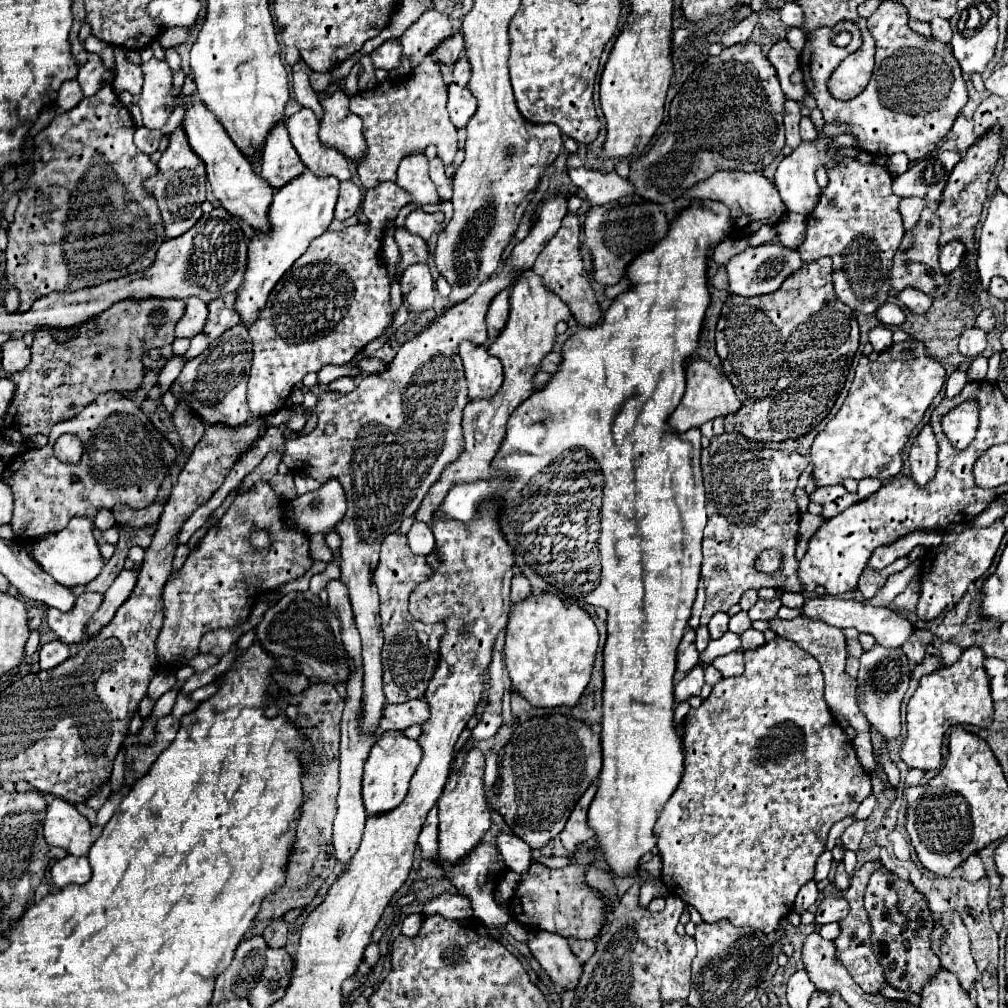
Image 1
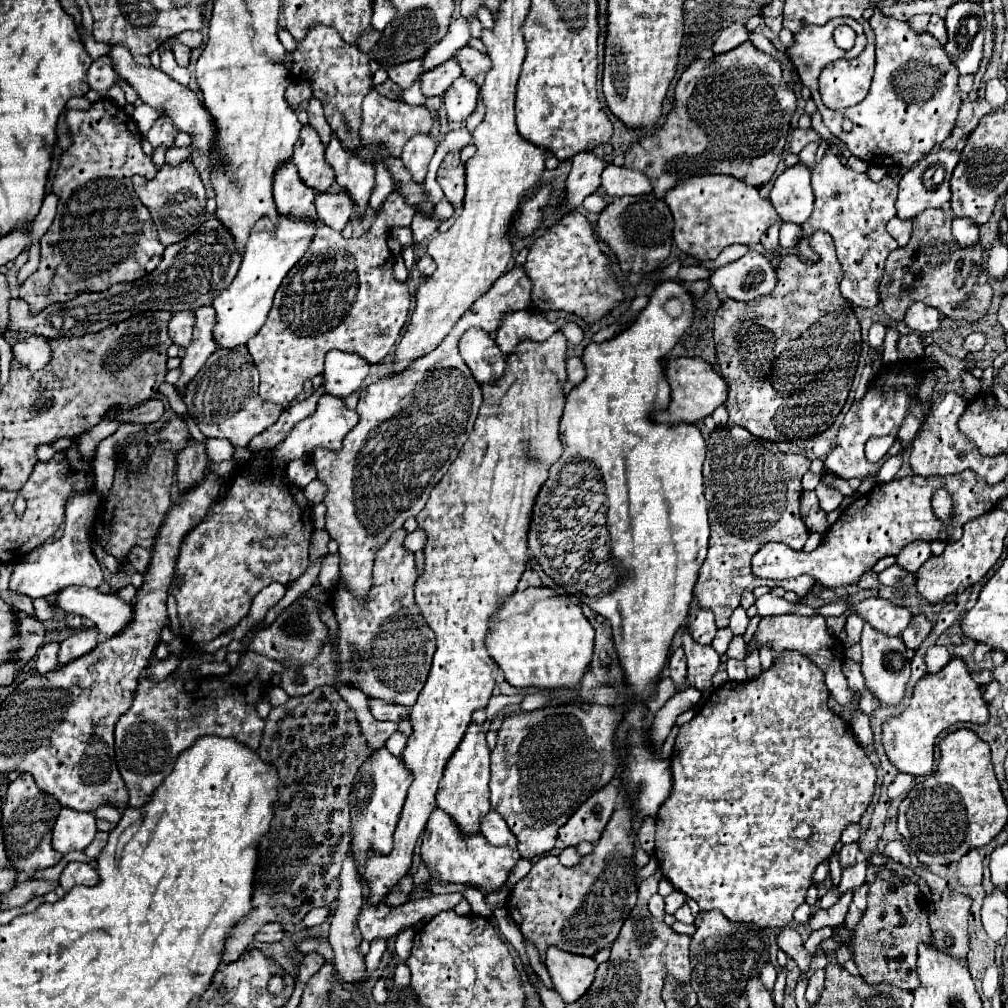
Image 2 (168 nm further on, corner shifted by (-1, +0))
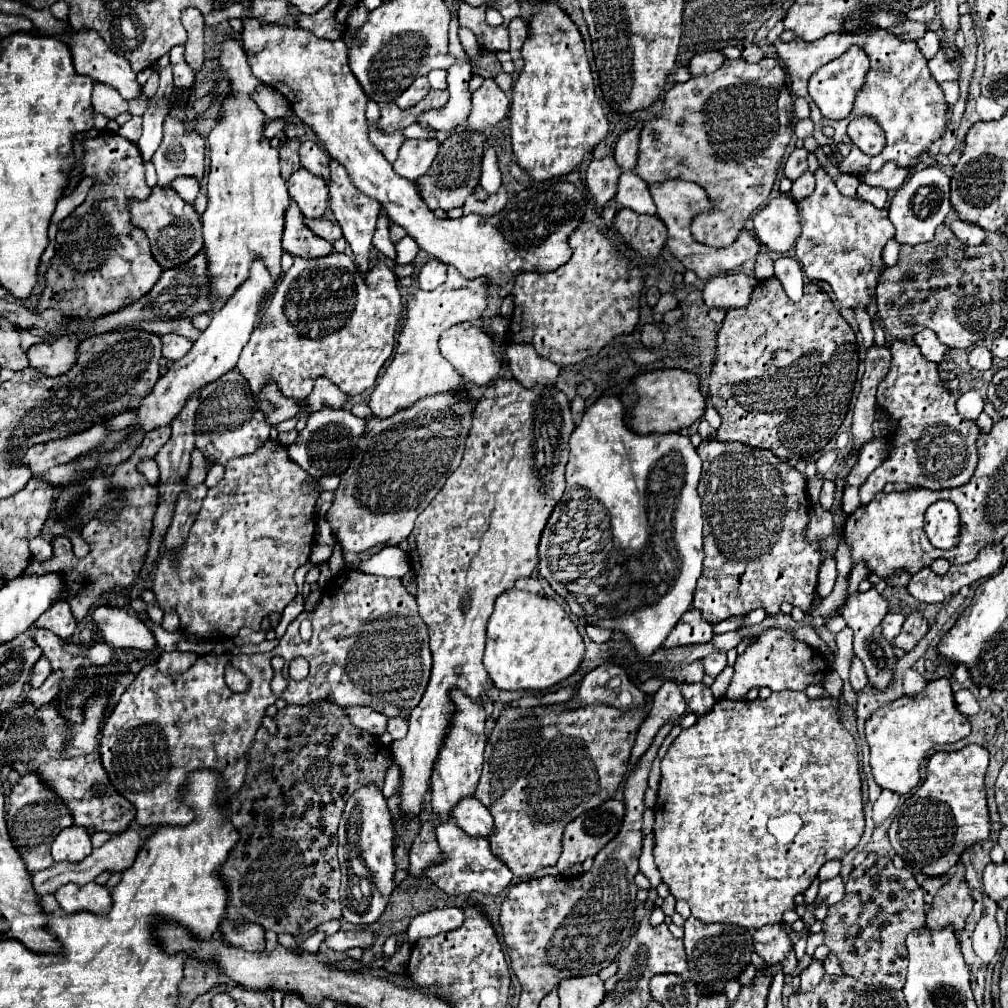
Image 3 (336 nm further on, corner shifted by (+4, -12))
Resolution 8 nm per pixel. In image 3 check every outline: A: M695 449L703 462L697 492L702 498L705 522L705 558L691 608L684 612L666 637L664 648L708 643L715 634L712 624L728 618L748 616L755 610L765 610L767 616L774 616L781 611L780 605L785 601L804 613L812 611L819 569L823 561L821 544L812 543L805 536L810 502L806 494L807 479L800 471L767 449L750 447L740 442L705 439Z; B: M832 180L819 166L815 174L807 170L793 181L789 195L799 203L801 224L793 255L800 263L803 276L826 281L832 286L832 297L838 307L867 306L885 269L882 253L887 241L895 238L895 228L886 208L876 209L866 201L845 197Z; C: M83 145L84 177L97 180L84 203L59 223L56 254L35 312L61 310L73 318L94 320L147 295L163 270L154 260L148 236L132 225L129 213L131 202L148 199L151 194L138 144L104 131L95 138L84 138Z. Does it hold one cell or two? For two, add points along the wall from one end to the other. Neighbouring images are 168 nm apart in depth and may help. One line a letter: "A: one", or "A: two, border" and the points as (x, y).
A: two, border (691, 608), (696, 608), (711, 624)
B: two, border (814, 174), (815, 188), (799, 204)
C: one

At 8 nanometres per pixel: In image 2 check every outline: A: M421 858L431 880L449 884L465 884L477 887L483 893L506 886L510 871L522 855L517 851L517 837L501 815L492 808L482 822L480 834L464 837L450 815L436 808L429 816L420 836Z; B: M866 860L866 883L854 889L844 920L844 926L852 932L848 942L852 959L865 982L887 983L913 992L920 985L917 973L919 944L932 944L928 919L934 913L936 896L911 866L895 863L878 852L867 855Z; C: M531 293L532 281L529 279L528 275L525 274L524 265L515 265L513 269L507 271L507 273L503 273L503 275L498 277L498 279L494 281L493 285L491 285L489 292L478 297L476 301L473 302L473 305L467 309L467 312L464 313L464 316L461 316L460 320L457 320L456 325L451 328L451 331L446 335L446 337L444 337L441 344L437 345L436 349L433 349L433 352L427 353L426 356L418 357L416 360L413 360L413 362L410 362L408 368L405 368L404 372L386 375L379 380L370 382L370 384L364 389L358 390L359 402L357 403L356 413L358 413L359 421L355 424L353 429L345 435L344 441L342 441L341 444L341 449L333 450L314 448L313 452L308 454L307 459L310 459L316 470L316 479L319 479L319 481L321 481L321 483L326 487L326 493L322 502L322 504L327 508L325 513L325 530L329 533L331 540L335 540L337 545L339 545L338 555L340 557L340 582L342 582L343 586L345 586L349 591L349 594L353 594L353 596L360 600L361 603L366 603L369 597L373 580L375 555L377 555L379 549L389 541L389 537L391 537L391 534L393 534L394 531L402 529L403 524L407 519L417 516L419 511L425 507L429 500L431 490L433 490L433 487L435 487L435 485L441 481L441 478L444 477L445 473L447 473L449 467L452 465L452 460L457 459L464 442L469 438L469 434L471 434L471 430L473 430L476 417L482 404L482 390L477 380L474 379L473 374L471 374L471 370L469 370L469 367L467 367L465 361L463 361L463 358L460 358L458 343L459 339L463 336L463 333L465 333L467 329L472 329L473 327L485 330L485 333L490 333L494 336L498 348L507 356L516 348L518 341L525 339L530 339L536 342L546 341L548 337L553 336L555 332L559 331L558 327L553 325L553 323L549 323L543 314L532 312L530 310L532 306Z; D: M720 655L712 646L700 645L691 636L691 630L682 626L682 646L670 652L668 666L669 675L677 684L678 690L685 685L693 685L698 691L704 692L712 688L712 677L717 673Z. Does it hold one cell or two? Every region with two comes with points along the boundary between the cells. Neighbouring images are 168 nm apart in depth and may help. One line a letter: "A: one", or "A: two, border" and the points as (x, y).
A: two, border (479, 834), (497, 846), (511, 846), (515, 848)
B: two, border (866, 881), (867, 893), (864, 913), (857, 922), (856, 929), (852, 932)
C: two, border (529, 310), (522, 308), (507, 311), (500, 318), (493, 335)
D: two, border (682, 646), (686, 660), (687, 674), (685, 679), (687, 682)

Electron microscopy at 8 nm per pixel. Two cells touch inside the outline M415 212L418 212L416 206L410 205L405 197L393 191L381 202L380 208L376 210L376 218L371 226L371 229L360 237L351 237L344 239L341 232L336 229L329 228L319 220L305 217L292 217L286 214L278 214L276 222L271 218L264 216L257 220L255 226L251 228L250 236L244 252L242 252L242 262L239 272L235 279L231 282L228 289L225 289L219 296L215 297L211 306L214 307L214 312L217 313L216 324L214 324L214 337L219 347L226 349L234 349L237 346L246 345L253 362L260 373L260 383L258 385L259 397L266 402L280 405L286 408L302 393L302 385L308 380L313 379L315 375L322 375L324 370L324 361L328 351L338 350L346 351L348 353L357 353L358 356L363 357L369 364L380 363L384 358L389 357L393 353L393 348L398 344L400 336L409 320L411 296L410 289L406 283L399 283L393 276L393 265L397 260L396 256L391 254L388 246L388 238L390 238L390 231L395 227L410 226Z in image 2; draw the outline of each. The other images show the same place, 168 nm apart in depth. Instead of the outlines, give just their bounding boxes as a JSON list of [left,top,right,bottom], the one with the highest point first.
[[246,191,418,408],[211,214,319,349]]

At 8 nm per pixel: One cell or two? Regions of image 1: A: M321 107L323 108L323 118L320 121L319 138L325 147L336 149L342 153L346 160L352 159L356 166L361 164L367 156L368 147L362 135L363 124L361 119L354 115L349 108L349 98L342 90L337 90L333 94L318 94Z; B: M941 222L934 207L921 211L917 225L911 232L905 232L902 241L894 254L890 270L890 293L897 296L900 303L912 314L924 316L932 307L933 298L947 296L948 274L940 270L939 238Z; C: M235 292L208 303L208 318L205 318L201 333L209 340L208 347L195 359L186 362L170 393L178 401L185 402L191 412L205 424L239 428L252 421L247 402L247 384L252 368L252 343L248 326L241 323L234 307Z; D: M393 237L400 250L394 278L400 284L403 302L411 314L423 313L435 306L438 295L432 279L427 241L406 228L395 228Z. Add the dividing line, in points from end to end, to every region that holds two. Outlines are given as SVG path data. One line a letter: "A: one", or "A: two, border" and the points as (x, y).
A: one
B: two, border (898, 296), (905, 288), (913, 287), (933, 297)
C: two, border (240, 323), (234, 324), (220, 336), (209, 342)
D: two, border (428, 263), (415, 262), (411, 264), (401, 274), (400, 282)

